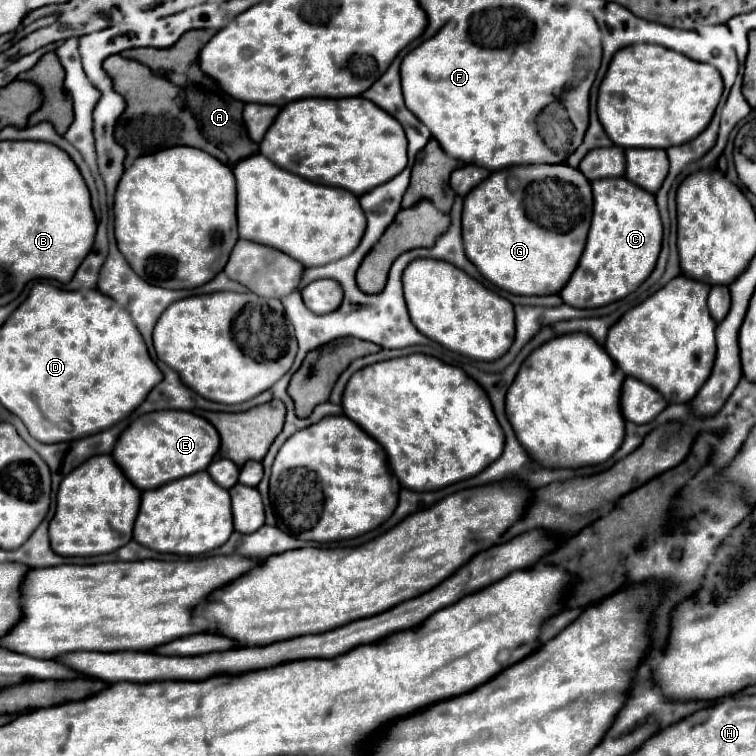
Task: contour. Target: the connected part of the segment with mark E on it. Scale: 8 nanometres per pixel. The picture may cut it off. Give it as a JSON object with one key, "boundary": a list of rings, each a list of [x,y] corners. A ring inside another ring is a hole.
{"boundary":[[[153,411],[133,421],[119,437],[113,457],[123,473],[141,491],[157,489],[179,477],[205,471],[219,449],[219,433],[199,415],[189,411]]]}

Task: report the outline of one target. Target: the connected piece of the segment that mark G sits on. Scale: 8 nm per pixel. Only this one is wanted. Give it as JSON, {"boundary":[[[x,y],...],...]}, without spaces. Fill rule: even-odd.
{"boundary":[[[567,163],[555,165],[513,165],[493,171],[477,189],[465,195],[463,203],[463,245],[465,255],[497,287],[517,295],[553,295],[559,293],[575,271],[585,247],[591,223],[591,183],[579,169]]]}

